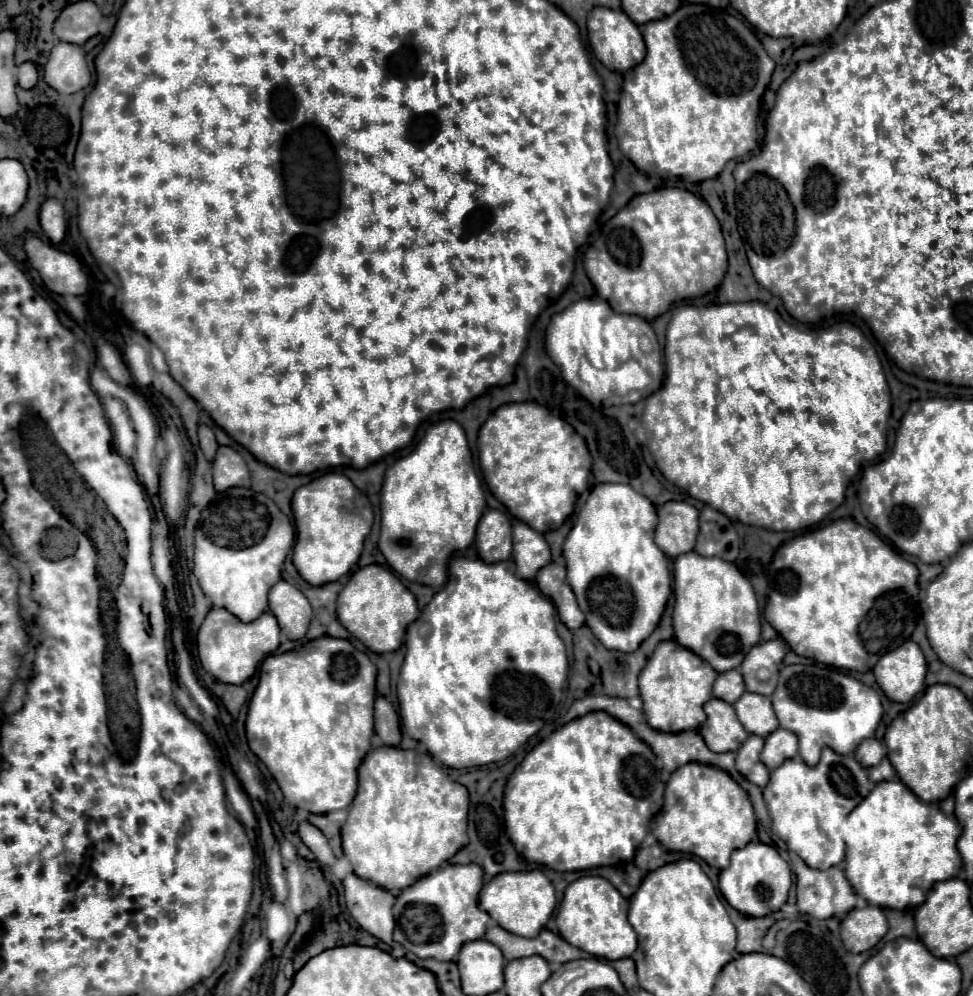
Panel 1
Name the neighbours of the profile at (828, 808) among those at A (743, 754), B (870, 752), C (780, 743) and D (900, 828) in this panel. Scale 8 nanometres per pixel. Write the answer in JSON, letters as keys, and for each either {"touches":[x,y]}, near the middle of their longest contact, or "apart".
{"A":{"touches":[768,780]},"B":{"touches":[859,762]},"C":{"touches":[783,762]},"D":{"touches":[846,817]}}

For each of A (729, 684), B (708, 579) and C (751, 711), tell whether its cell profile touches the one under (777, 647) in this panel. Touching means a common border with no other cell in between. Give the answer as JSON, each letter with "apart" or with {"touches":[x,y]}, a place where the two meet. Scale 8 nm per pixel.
{"A":{"touches":[743,679]},"B":{"touches":[746,654]},"C":{"touches":[758,693]}}

